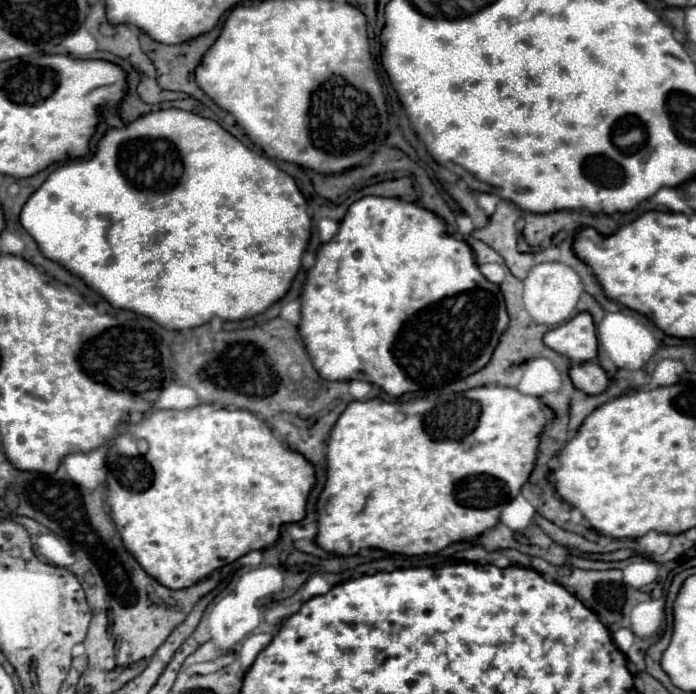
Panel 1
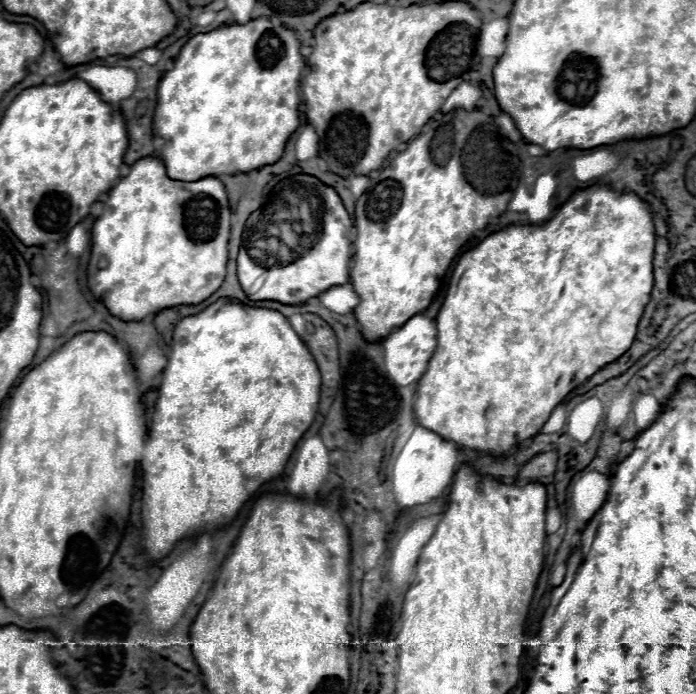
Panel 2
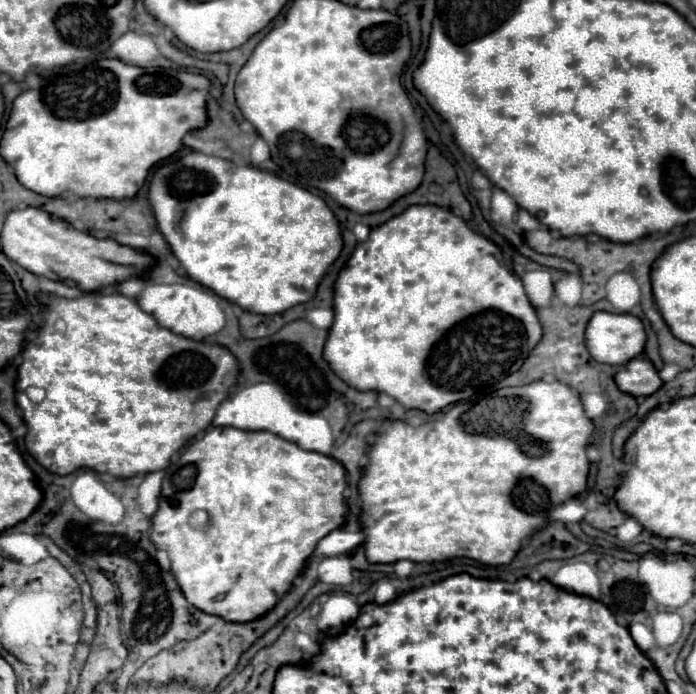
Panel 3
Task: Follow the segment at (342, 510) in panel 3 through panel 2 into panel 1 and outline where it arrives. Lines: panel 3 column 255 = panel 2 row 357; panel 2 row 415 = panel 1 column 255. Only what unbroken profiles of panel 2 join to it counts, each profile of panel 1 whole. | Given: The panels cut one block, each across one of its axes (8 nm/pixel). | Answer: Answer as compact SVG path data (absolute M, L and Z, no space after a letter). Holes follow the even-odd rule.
M200 404L196 408L186 410L154 410L150 416L146 416L138 424L130 424L126 434L120 434L110 446L108 446L108 502L112 506L112 520L116 522L116 530L120 532L124 546L132 552L132 556L140 562L140 566L156 578L160 584L172 590L188 588L198 584L200 580L208 578L214 570L236 562L244 554L252 550L264 550L266 546L274 544L280 536L280 526L288 522L300 522L306 516L306 502L316 486L314 466L296 450L290 450L284 446L282 440L276 440L270 426L260 420L256 414L248 410L226 410L226 408L214 408L212 404ZM144 438L148 442L148 452L142 456L136 452L136 442Z

